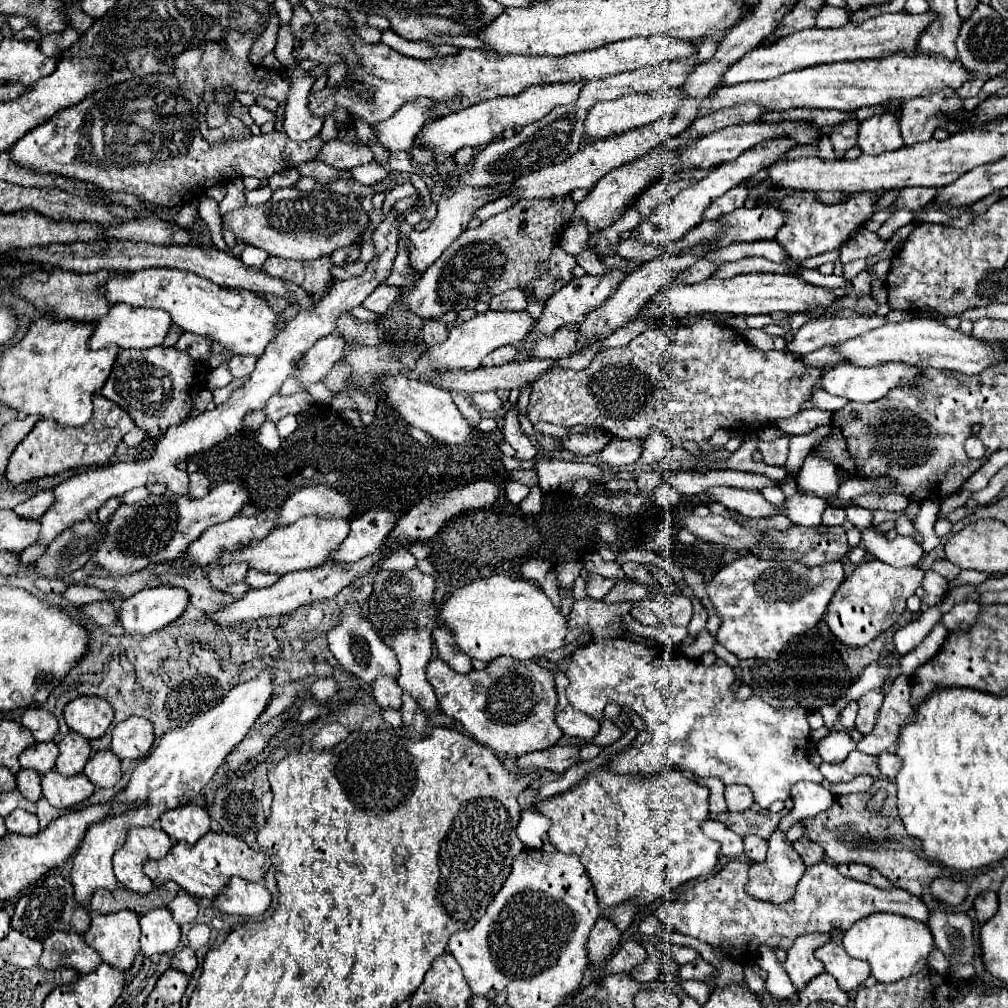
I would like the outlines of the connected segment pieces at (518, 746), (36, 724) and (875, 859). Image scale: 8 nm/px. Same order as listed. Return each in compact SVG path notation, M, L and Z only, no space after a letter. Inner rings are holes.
M435 656L427 664L427 680L439 698L441 712L461 722L471 738L497 754L519 758L527 752L547 750L563 736L559 726L555 726L555 672L539 666L535 660L519 662L515 658L495 658L485 670L455 674Z
M27 708L21 722L23 722L23 726L27 726L31 730L31 734L35 736L37 742L49 742L59 732L57 718L45 708Z
M887 778L877 780L871 786L871 792L845 794L845 796L835 798L829 812L807 818L807 820L803 820L803 824L807 828L807 836L813 842L821 844L825 854L835 864L859 862L859 864L871 866L871 868L879 870L893 886L909 890L911 894L915 894L919 898L923 898L923 890L927 890L927 884L931 882L931 878L947 876L943 866L939 866L931 860L923 860L921 850L909 850L907 848L907 846L921 846L921 842L907 834L907 830L905 830L905 826L897 814L897 806L895 806L895 784ZM879 788L887 790L887 802L885 802L881 812L867 812L865 802Z

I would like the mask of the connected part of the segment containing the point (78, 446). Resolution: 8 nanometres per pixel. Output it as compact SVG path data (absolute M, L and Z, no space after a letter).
M101 394L93 396L93 404L95 404L93 416L83 426L71 428L71 426L61 426L53 420L39 420L35 424L35 430L31 430L31 434L27 434L27 438L11 454L9 466L5 472L7 480L11 484L21 484L21 482L29 482L33 478L53 476L53 474L61 474L61 472L73 470L73 468L107 464L111 460L111 456L115 454L123 436L131 428L135 428L135 422L131 422L131 416L121 406L103 398Z

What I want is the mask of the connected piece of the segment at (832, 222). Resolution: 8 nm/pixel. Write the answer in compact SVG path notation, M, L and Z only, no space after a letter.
M793 192L787 194L785 198L769 204L773 208L779 208L785 214L785 224L779 228L775 240L779 242L779 246L787 252L787 256L795 262L817 256L817 254L825 254L831 252L835 248L839 248L853 230L857 230L859 226L863 226L875 212L875 202L883 196L883 192L875 192L875 194L851 194L849 200L845 200L843 204L821 204L815 198L815 192Z

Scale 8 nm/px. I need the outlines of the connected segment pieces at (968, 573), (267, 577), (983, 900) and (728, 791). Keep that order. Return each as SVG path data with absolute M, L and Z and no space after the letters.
M963 570L953 582L957 582L957 584L981 584L983 580L987 580L987 578L991 578L989 574L985 574L985 572L977 572L977 570Z
M249 570L243 582L251 588L265 588L265 586L271 586L273 582L277 582L277 578L279 576L275 576L275 574L263 574L259 570Z
M985 890L983 894L979 894L979 896L975 898L973 908L975 908L977 920L979 920L979 922L987 922L987 920L993 918L995 912L997 912L997 894L991 892L991 890Z
M725 786L725 800L727 800L727 810L729 812L739 812L747 810L753 804L753 794L747 790L747 786Z

